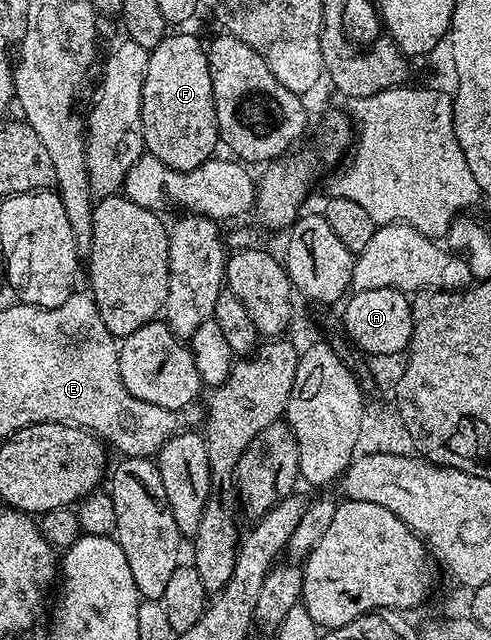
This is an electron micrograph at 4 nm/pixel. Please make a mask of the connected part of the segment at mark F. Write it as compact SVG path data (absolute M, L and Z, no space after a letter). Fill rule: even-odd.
M185 30L178 36L166 35L149 53L147 62L147 78L143 78L143 106L141 121L143 122L143 138L145 151L169 166L171 170L185 172L193 171L203 163L207 163L219 148L219 133L217 130L217 115L211 90L211 70L209 69L209 54L204 43L200 44L193 36L188 36Z

